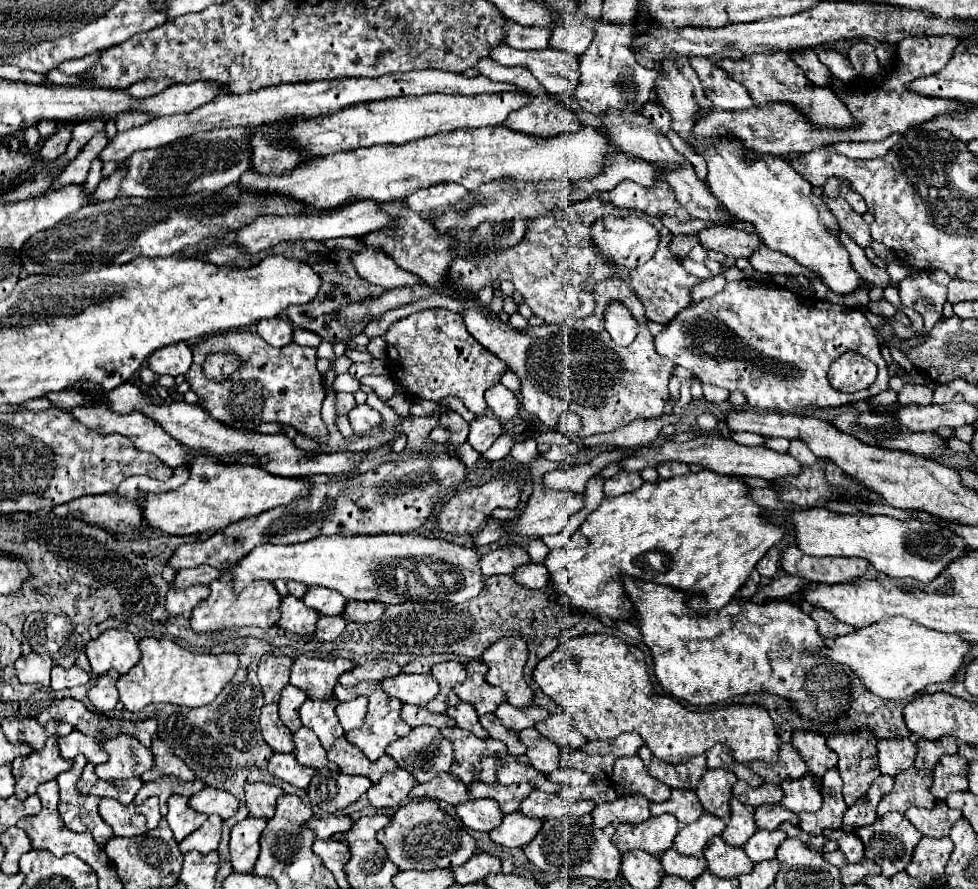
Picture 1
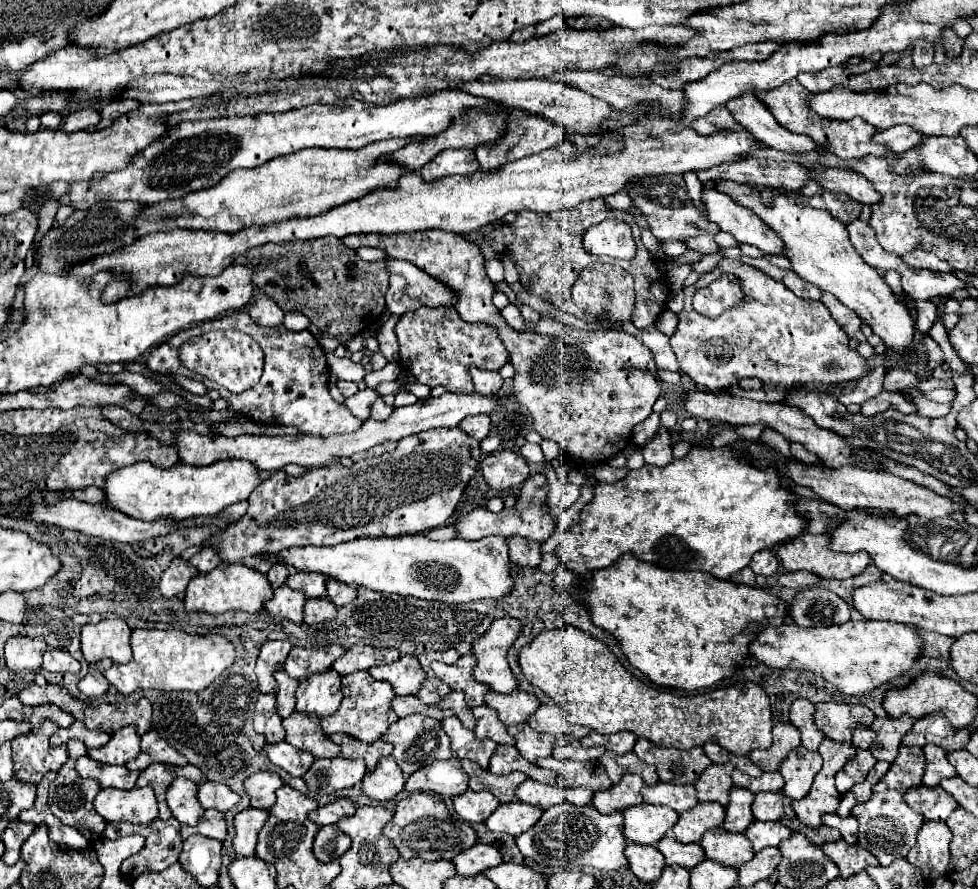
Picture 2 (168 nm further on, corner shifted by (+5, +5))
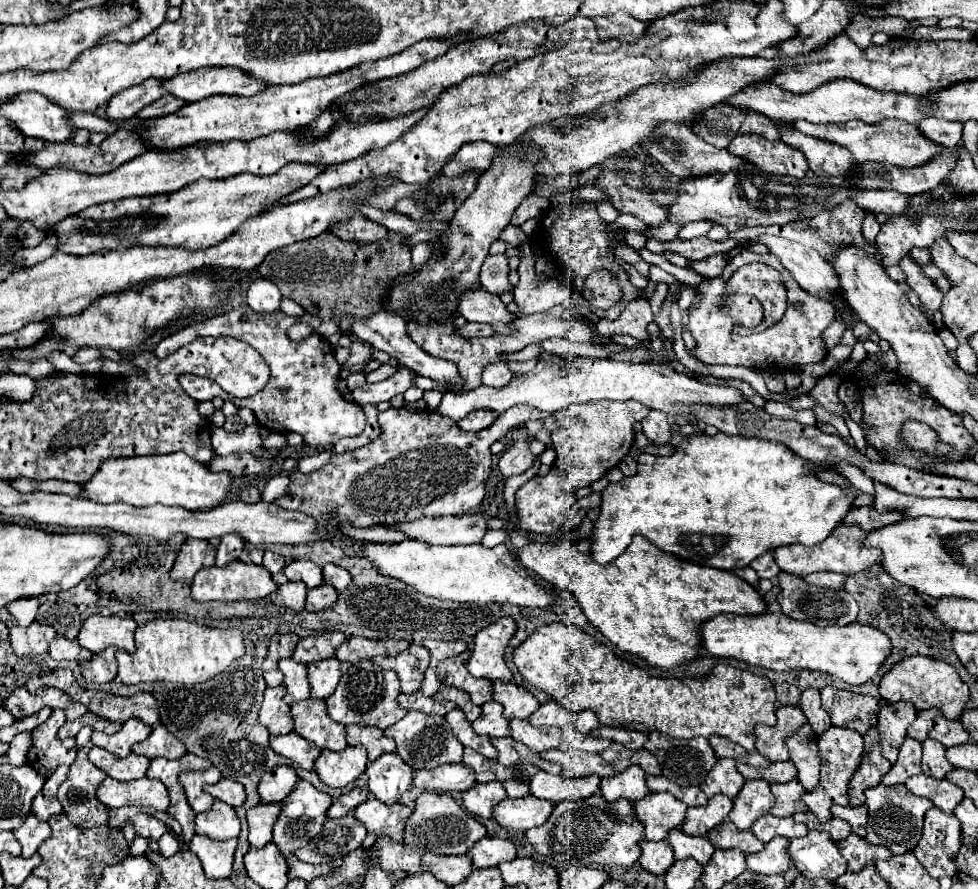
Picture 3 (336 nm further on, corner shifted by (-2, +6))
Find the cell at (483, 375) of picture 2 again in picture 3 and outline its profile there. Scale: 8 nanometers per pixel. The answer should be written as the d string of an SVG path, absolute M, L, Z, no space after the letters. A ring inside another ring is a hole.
M504 361L488 365L482 373L482 385L486 387L504 387L506 383L510 383L510 379L512 379L512 371Z

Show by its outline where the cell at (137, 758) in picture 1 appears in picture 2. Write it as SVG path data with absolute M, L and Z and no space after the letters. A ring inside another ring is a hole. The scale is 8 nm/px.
M125 726L117 730L103 748L89 748L87 754L93 760L105 764L127 764L139 752L139 736L135 726Z

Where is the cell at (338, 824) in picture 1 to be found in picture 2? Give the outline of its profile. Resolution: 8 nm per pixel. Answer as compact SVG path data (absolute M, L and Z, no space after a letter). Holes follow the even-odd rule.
M337 798L325 806L315 808L309 818L317 824L317 826L329 826L329 824L337 824L343 816L351 816L355 812L355 804L349 798Z

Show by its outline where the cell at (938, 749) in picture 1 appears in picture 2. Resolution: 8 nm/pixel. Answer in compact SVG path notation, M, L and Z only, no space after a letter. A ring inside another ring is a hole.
M935 712L935 714L915 720L913 728L905 734L903 742L909 746L921 746L921 748L925 744L933 742L933 744L941 746L943 750L955 750L957 744L953 740L953 736L955 736L955 730L951 730L949 720L941 712Z

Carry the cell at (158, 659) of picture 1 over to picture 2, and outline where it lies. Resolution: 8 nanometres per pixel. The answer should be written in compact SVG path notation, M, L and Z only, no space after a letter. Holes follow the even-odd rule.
M137 628L131 634L133 660L127 664L113 664L105 670L105 678L121 692L131 694L137 688L157 690L191 690L199 692L207 688L227 666L235 660L235 646L221 634L187 634L183 630L143 630Z

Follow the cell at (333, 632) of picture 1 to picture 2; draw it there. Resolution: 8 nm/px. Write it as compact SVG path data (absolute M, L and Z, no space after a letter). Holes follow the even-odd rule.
M321 596L321 598L307 600L303 614L305 614L307 624L319 624L319 622L333 618L337 614L337 606L333 602L329 602L327 596Z

